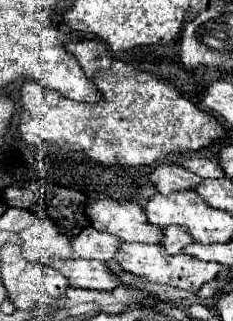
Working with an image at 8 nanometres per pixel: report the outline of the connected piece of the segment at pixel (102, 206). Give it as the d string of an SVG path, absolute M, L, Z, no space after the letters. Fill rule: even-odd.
M96 201L86 207L92 227L116 235L126 243L162 243L164 229L152 225L138 203L130 201Z

